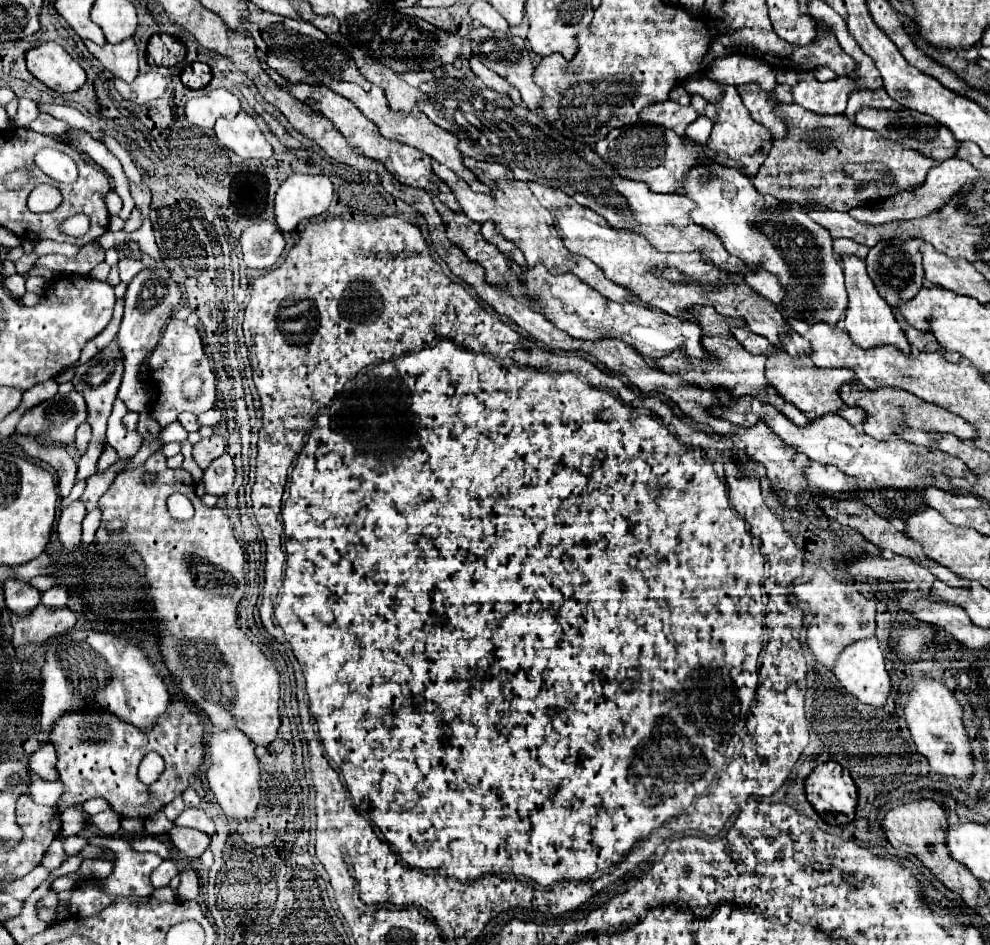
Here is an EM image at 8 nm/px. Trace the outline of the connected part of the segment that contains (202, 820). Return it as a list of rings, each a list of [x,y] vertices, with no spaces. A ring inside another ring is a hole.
[[[186,808],[176,820],[174,820],[176,826],[188,826],[188,828],[196,828],[208,836],[214,834],[214,824],[212,820],[200,810],[200,808]]]

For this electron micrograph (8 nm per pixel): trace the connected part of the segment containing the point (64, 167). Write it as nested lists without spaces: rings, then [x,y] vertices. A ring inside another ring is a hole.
[[[42,148],[36,154],[36,166],[58,182],[74,182],[78,178],[78,168],[74,160],[54,148]]]

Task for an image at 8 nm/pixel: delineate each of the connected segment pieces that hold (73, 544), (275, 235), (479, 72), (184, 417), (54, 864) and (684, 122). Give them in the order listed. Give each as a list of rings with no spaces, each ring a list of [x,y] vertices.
[[[76,500],[70,508],[62,510],[56,532],[58,540],[64,546],[66,554],[74,554],[80,546],[80,532],[82,532],[82,520],[86,516],[86,508],[80,500]]]
[[[260,222],[242,232],[240,238],[248,268],[270,268],[284,252],[284,236],[272,222]]]
[[[472,58],[470,60],[470,68],[473,73],[492,90],[502,92],[502,94],[510,94],[514,90],[512,84],[508,84],[504,78],[500,78],[496,72],[488,69],[479,58]]]
[[[182,412],[182,414],[178,416],[178,422],[180,422],[188,432],[196,432],[196,430],[200,428],[196,414],[190,414],[190,412]]]
[[[56,838],[56,840],[50,844],[48,852],[44,854],[44,858],[42,858],[40,864],[42,864],[46,870],[54,870],[54,868],[58,868],[58,866],[66,860],[66,854],[64,854],[64,848],[62,848],[62,842],[64,842],[64,838]]]
[[[666,100],[666,102],[654,102],[640,110],[640,120],[648,120],[654,124],[660,124],[664,128],[674,130],[676,134],[684,134],[686,126],[692,124],[700,116],[698,110],[692,106],[682,106],[678,102]]]

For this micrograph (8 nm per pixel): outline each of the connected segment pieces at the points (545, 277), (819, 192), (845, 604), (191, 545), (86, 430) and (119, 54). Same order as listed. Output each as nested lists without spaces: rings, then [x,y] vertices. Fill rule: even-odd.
[[[536,264],[534,268],[522,268],[520,282],[526,292],[524,298],[530,300],[530,306],[544,314],[552,324],[560,330],[568,332],[574,338],[582,340],[600,340],[600,338],[620,338],[634,346],[642,356],[662,358],[674,350],[684,350],[692,358],[712,358],[700,344],[702,330],[698,324],[680,320],[660,310],[652,310],[634,302],[612,302],[580,282],[574,274],[550,274],[544,264]]]
[[[780,104],[776,114],[788,124],[788,138],[772,142],[766,162],[754,176],[754,186],[760,194],[770,194],[782,202],[800,206],[804,202],[820,202],[820,206],[828,206],[828,210],[848,212],[850,208],[868,206],[900,190],[924,184],[928,170],[940,164],[932,162],[932,158],[924,158],[924,154],[916,154],[916,150],[900,146],[900,142],[888,142],[874,130],[856,126],[846,116],[820,116],[796,104]],[[848,162],[882,162],[890,168],[894,182],[856,182],[842,172],[842,166]],[[790,190],[798,190],[798,194],[784,194]]]
[[[818,570],[810,582],[794,586],[794,596],[812,608],[814,624],[808,628],[808,648],[814,654],[814,658],[830,670],[836,664],[836,658],[840,650],[844,650],[844,646],[850,646],[860,638],[870,638],[876,632],[874,602],[864,598],[850,584],[834,580],[832,576],[826,574],[826,570]]]
[[[156,452],[148,458],[146,464],[142,464],[138,470],[128,470],[116,476],[112,486],[100,498],[100,510],[102,520],[100,528],[96,532],[96,544],[100,546],[116,546],[100,552],[112,552],[120,550],[122,546],[130,544],[142,557],[146,564],[146,578],[150,582],[150,600],[152,608],[156,608],[156,618],[160,618],[160,652],[164,656],[164,662],[168,670],[174,674],[178,686],[182,692],[192,698],[210,718],[210,722],[220,730],[238,728],[242,730],[254,744],[268,746],[274,742],[278,726],[280,726],[279,698],[280,684],[279,674],[274,664],[262,653],[262,650],[240,630],[236,624],[238,618],[238,602],[244,594],[244,548],[236,540],[234,530],[230,526],[230,520],[224,510],[220,508],[208,508],[202,504],[202,500],[194,492],[194,480],[192,476],[178,468],[170,470],[166,466],[166,456],[162,452]],[[144,474],[156,476],[156,484],[144,484]],[[180,492],[190,498],[194,504],[194,518],[180,522],[174,520],[166,510],[166,500],[170,494]],[[112,518],[124,518],[126,530],[118,536],[108,536],[104,530],[104,524]]]
[[[82,424],[82,426],[76,430],[76,450],[78,450],[78,456],[74,456],[74,460],[78,460],[78,458],[86,452],[90,438],[92,438],[90,426],[88,426],[88,424]]]
[[[132,38],[120,42],[120,44],[104,44],[98,46],[90,40],[84,42],[88,52],[102,62],[106,70],[110,70],[116,78],[122,78],[124,82],[132,82],[138,74],[138,48]]]

